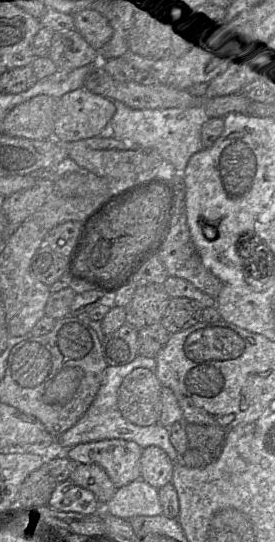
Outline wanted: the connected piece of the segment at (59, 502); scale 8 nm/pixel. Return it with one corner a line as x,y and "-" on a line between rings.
67,479
59,482
48,504
57,510
94,514
103,510
95,494

